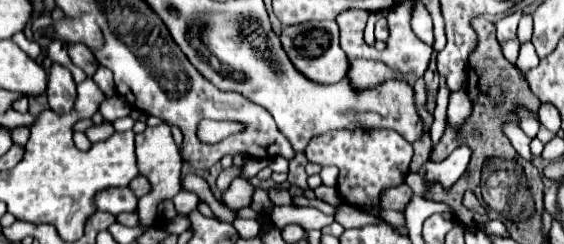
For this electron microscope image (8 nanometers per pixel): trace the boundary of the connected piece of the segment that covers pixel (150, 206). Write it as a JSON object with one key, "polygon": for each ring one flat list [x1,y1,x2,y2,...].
{"polygon":[[158,125,158,127,148,127,144,133,136,135,136,159,138,159,138,169,140,175,144,175,152,189,146,197,140,197,140,215,142,215,142,223,150,223,150,219,156,219,156,207,158,203,172,199,182,187,180,187,180,169,182,169,182,159,178,159,178,149,172,137,172,131,166,125]]}

